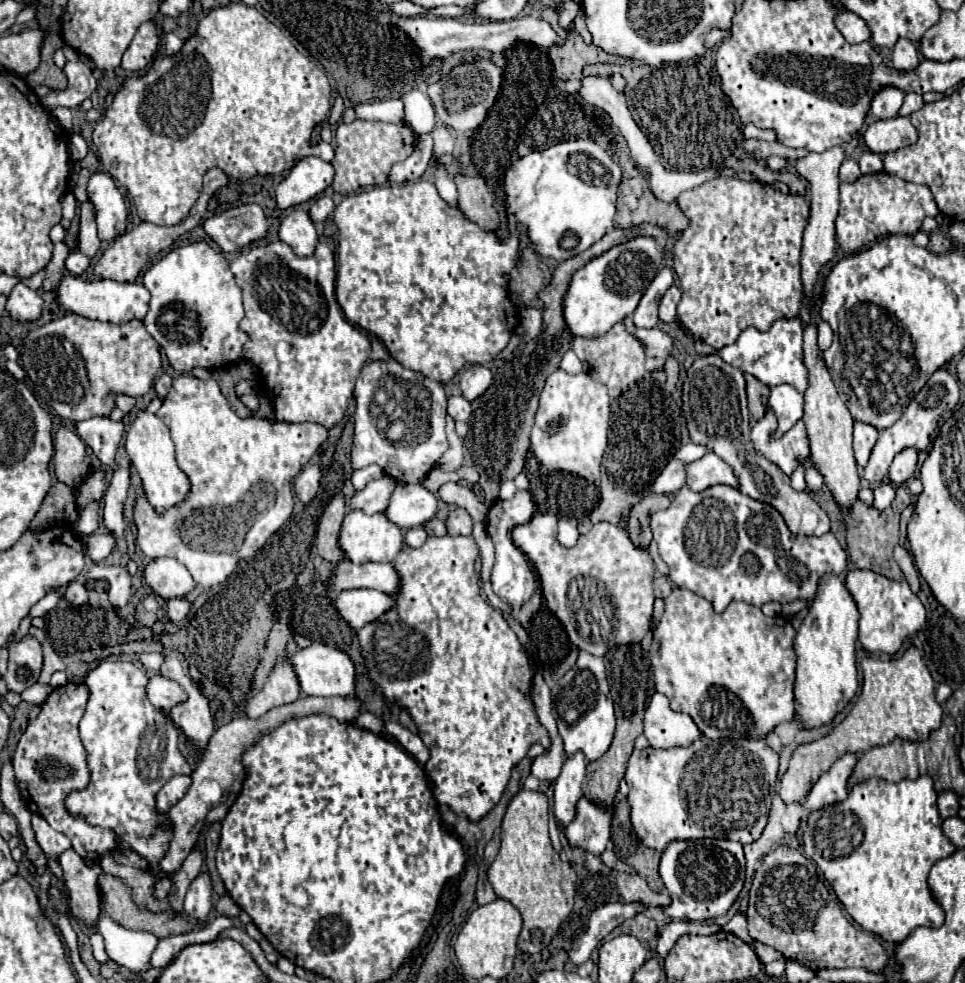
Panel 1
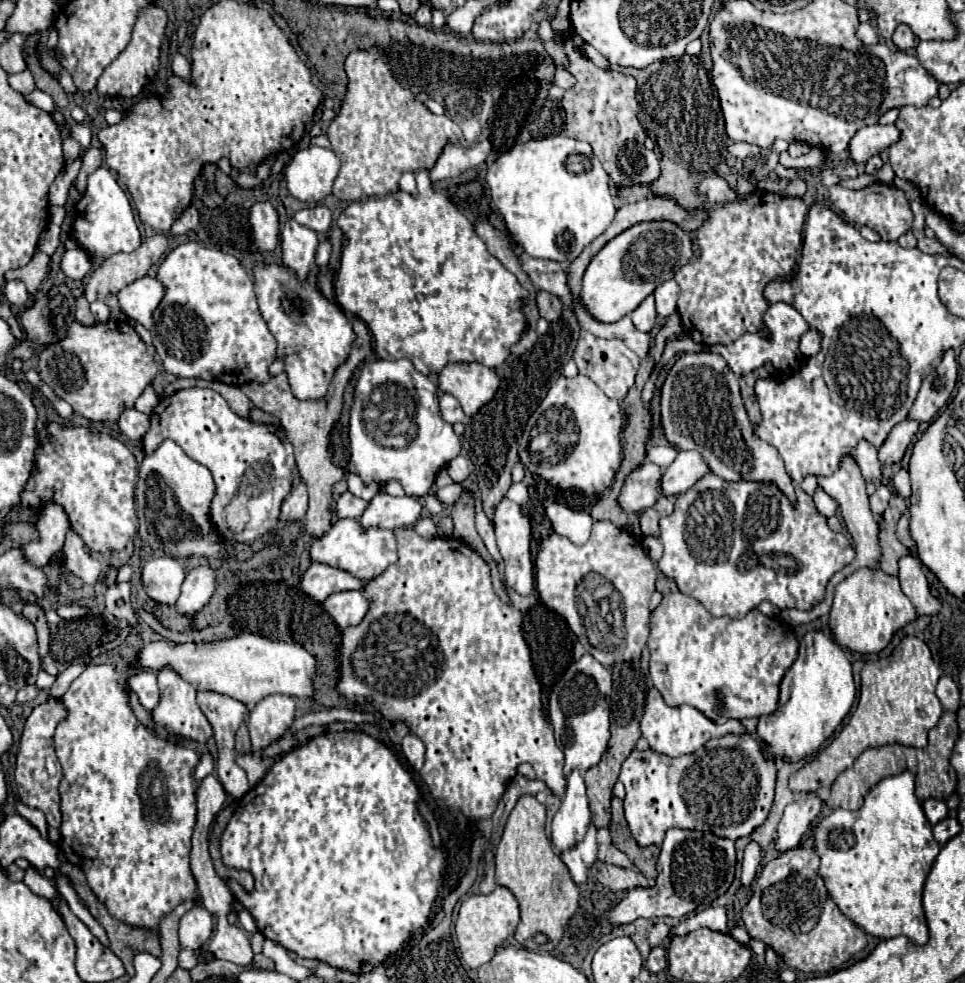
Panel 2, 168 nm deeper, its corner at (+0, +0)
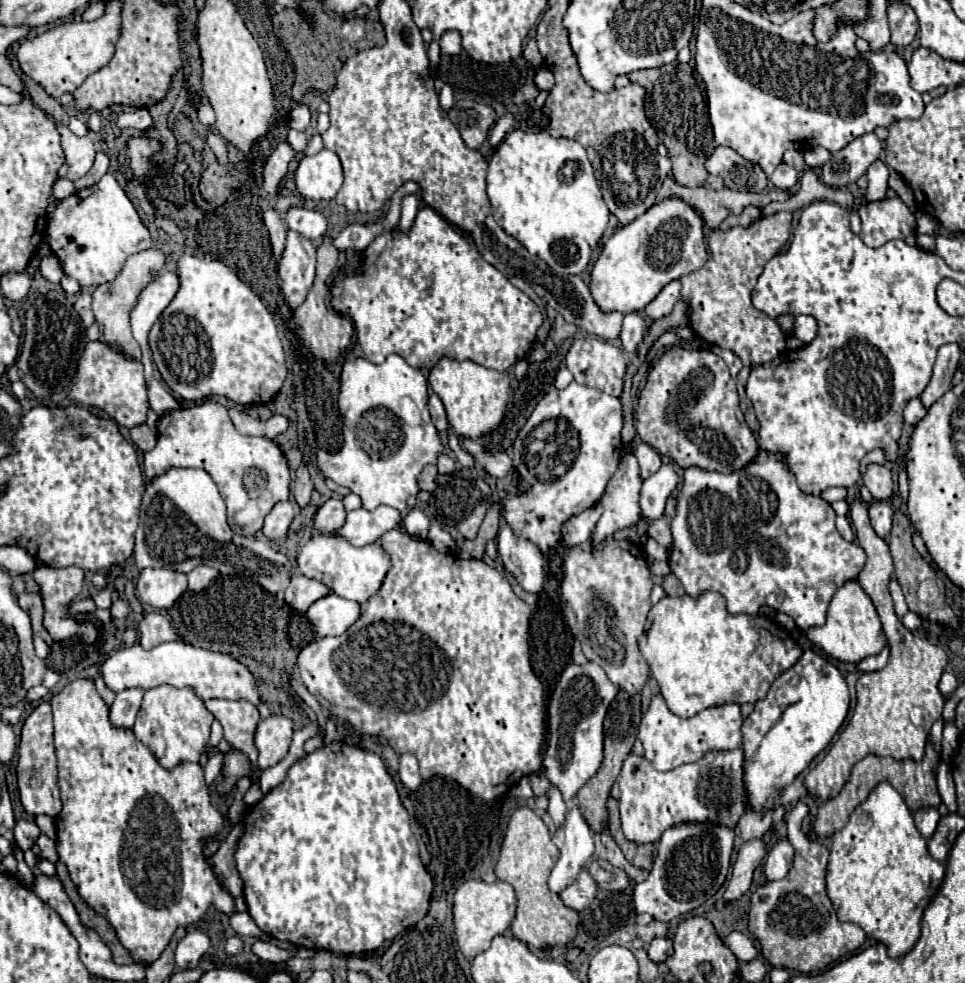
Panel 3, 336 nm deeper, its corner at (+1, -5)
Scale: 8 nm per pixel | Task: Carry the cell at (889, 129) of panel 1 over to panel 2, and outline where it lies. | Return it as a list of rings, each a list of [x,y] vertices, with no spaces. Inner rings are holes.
[[[895,124],[865,126],[853,136],[853,140],[849,144],[849,154],[851,154],[853,162],[865,164],[871,156],[881,154],[885,148],[895,144],[899,138],[901,138],[901,130]]]

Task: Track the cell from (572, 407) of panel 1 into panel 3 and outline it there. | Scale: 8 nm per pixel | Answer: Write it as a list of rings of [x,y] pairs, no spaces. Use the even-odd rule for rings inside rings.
[[[572,381],[566,389],[548,391],[538,401],[532,415],[514,439],[514,467],[522,475],[522,479],[530,483],[530,489],[526,493],[506,495],[506,499],[502,501],[502,517],[512,527],[514,535],[532,541],[544,555],[554,549],[562,539],[562,525],[570,517],[590,509],[604,495],[606,483],[616,473],[622,459],[620,429],[622,405],[618,397],[606,395],[594,387],[578,385],[576,381]]]

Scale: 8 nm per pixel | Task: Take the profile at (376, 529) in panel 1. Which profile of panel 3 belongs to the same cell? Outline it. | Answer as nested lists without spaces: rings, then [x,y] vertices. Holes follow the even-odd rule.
[[[324,533],[312,537],[298,553],[298,571],[304,577],[322,581],[326,587],[330,587],[332,595],[340,595],[356,603],[368,601],[380,589],[388,567],[390,561],[386,553],[382,553],[382,547],[378,543],[354,547],[342,537],[324,535]]]

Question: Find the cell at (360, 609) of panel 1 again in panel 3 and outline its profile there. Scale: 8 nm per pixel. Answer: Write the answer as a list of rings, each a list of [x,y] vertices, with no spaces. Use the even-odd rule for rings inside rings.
[[[324,595],[310,605],[306,617],[318,637],[336,637],[360,617],[360,605],[338,595]]]

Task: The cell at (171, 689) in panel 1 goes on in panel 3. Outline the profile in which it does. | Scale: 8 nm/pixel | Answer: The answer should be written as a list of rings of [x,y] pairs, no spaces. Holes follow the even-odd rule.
[[[126,689],[118,693],[114,703],[108,707],[110,723],[120,729],[130,729],[142,705],[142,695],[144,695],[142,689]]]

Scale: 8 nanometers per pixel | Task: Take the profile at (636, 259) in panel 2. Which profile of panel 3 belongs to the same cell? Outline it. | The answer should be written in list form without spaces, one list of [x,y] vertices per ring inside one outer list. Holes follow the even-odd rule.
[[[666,197],[642,217],[620,227],[602,247],[592,269],[590,293],[602,311],[642,311],[670,281],[700,269],[708,259],[704,245],[704,219],[682,197]]]

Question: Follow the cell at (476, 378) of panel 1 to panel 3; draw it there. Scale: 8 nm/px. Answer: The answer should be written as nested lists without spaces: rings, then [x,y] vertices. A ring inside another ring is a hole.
[[[442,357],[430,371],[428,383],[442,399],[448,425],[460,439],[476,439],[492,433],[508,413],[510,379],[506,373],[486,369],[474,361],[454,361]]]

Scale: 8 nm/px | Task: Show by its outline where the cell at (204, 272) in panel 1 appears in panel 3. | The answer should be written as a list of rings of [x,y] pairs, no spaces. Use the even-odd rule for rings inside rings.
[[[184,255],[178,261],[178,277],[178,295],[162,311],[160,319],[154,323],[148,335],[152,359],[166,385],[186,401],[200,401],[208,395],[222,395],[238,405],[270,403],[282,389],[288,377],[288,367],[284,347],[278,337],[278,327],[260,297],[246,283],[242,283],[234,271],[222,265],[222,261]]]

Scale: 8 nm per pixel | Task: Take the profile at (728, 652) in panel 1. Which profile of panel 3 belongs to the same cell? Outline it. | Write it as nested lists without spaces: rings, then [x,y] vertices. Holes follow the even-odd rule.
[[[706,591],[706,593],[702,593],[700,597],[690,597],[690,595],[670,597],[670,595],[666,595],[664,599],[660,599],[660,601],[650,609],[648,615],[650,615],[650,623],[646,625],[646,631],[644,631],[646,643],[644,643],[644,637],[642,637],[640,649],[642,649],[644,659],[646,659],[646,661],[650,663],[650,667],[652,667],[652,677],[658,681],[660,693],[662,693],[662,697],[666,699],[668,709],[670,709],[674,715],[678,715],[678,717],[694,717],[696,713],[700,713],[700,711],[704,711],[704,709],[708,709],[708,707],[722,705],[722,703],[730,703],[730,701],[734,701],[734,703],[738,703],[738,705],[742,705],[742,703],[756,703],[756,701],[760,701],[762,697],[766,697],[772,681],[774,681],[778,675],[782,675],[786,669],[790,669],[790,667],[802,657],[802,649],[796,645],[796,641],[790,637],[790,633],[788,633],[786,629],[782,629],[782,627],[778,627],[778,625],[774,625],[774,623],[768,623],[768,621],[760,621],[758,617],[752,617],[752,615],[746,615],[746,613],[738,613],[738,615],[728,613],[728,611],[726,611],[726,599],[724,599],[720,593],[716,593],[716,591]]]

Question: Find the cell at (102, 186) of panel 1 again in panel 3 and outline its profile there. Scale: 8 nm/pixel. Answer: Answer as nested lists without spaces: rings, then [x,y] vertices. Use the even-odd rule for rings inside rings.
[[[106,173],[92,187],[56,199],[54,211],[48,215],[46,235],[64,273],[74,277],[82,287],[114,281],[130,255],[154,245],[148,227],[140,221],[136,207],[112,173]]]

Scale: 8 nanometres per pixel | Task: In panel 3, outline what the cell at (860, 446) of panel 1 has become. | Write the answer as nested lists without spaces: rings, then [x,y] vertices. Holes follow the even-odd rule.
[[[870,465],[870,469],[862,479],[876,501],[888,501],[892,497],[894,483],[892,483],[892,473],[886,465]]]

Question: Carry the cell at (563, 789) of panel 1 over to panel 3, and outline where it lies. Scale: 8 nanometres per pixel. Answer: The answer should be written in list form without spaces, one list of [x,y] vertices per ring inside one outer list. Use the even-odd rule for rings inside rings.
[[[574,805],[564,823],[564,835],[566,841],[560,849],[560,859],[554,865],[548,885],[552,893],[562,893],[568,885],[572,885],[578,877],[578,873],[586,867],[594,853],[594,841],[592,841],[592,831],[588,823],[584,821],[578,805]]]

